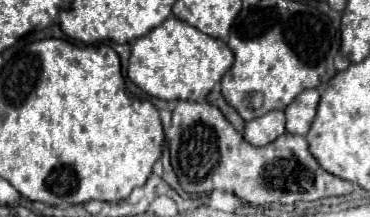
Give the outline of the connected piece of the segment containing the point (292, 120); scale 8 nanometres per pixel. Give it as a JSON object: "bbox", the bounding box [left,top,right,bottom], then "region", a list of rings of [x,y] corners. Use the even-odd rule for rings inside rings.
{"bbox":[285,90,319,136],"region":[[[305,90],[301,92],[287,108],[285,108],[285,118],[287,118],[287,132],[305,136],[311,128],[311,122],[315,118],[319,104],[319,92],[317,90]]]}

